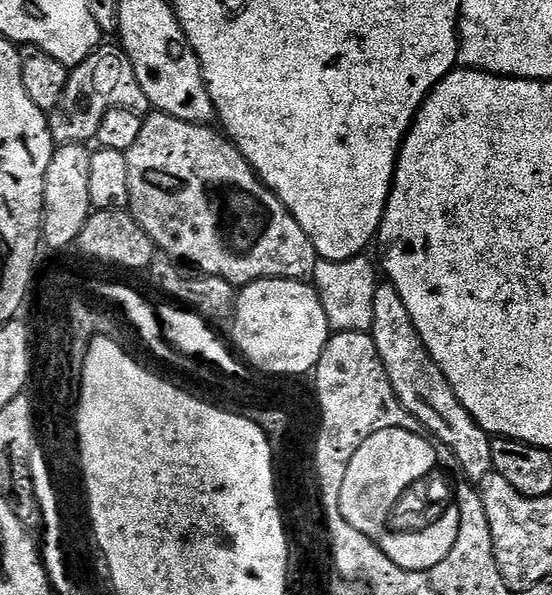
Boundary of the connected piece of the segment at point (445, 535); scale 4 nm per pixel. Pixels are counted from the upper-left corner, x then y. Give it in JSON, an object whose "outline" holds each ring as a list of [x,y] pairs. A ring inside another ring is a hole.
{"outline":[[[395,431],[379,432],[372,439],[368,440],[367,444],[364,444],[360,452],[357,452],[340,491],[340,512],[344,520],[349,525],[354,526],[359,532],[362,532],[362,534],[373,538],[379,537],[378,545],[385,552],[386,556],[396,566],[400,566],[400,568],[408,571],[423,570],[427,567],[435,566],[437,562],[446,558],[446,553],[449,552],[453,540],[456,539],[456,512],[454,511],[439,513],[434,524],[430,524],[420,530],[390,532],[382,538],[379,536],[383,532],[394,506],[396,504],[399,505],[405,492],[417,485],[422,478],[422,474],[425,474],[432,467],[432,451],[433,448],[430,447],[430,442],[425,435]]]}

